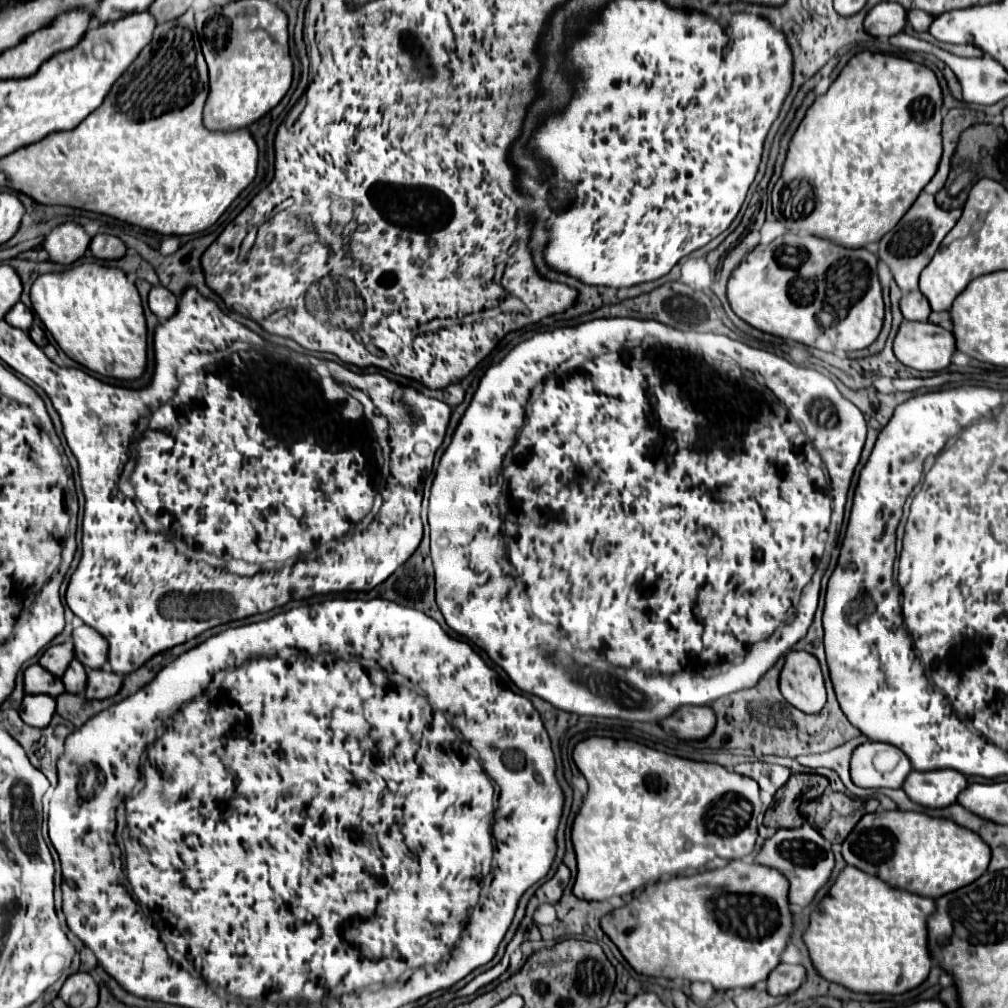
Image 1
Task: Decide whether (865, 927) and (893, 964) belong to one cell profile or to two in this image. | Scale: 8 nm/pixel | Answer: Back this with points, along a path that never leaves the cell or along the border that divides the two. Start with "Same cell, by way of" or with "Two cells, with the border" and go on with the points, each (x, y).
Same cell, by way of (874, 952)

